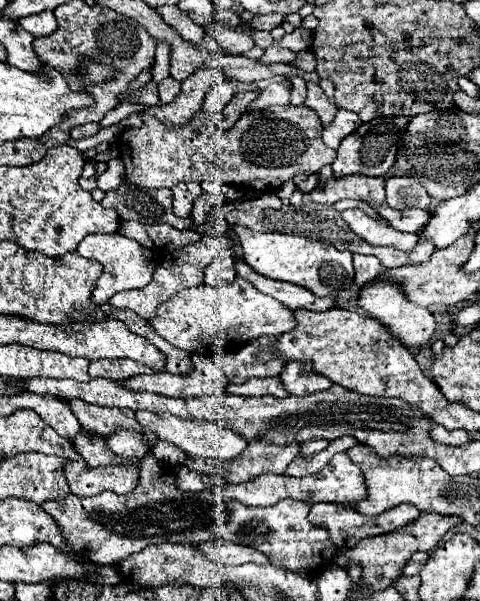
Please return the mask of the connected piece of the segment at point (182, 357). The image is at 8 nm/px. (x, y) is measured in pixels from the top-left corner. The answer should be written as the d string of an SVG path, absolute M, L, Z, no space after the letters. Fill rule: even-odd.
M139 334L143 338L147 338L157 350L161 350L167 358L165 358L165 370L171 374L183 374L191 370L191 358L185 350L179 350L175 346L171 346L167 340L163 340L159 334Z

